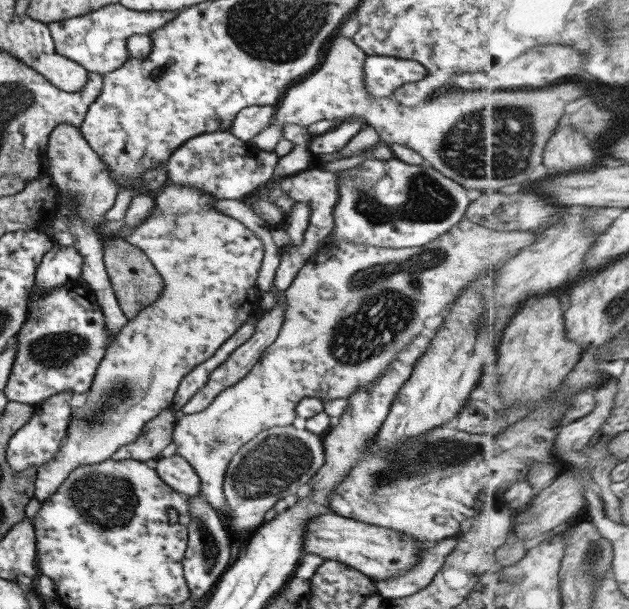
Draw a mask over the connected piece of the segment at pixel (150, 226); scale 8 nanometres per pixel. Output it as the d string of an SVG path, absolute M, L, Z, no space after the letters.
M166 184L160 191L155 193L155 207L151 215L142 221L140 226L137 226L133 233L125 240L128 243L132 243L137 246L143 253L146 253L148 260L152 262L152 266L156 268L156 271L162 280L164 280L164 291L162 295L152 303L152 305L142 309L142 312L138 313L132 320L127 320L126 326L122 328L122 331L116 337L114 342L111 342L108 349L105 350L104 358L100 361L91 388L88 390L88 396L85 404L78 408L76 416L71 417L69 428L67 428L68 439L64 445L61 445L61 449L57 452L57 455L48 464L43 464L41 468L37 469L37 479L35 482L35 497L42 503L52 496L57 488L68 478L68 475L75 469L84 465L94 465L100 462L104 462L111 458L111 456L121 447L137 440L140 433L143 431L144 425L157 417L162 411L170 409L173 405L173 401L176 397L178 387L182 382L182 379L195 367L205 360L208 360L219 348L222 343L226 342L232 334L235 334L244 322L248 320L248 316L258 313L260 310L261 292L256 286L256 279L258 279L258 273L260 273L260 266L264 259L264 244L262 240L256 236L256 234L248 229L242 222L224 215L219 211L214 210L212 203L218 200L214 196L210 196L193 186L182 186L181 184Z

